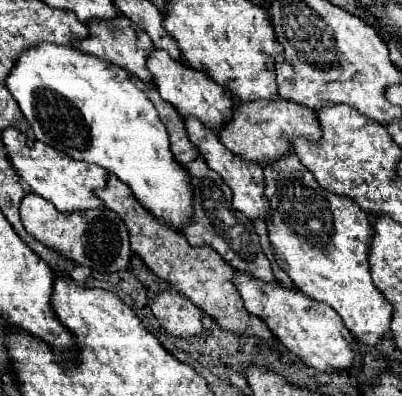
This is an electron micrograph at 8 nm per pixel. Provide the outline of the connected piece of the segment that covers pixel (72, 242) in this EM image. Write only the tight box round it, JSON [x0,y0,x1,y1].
[20,192,132,272]

